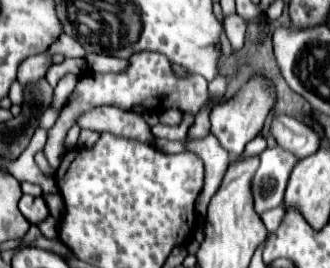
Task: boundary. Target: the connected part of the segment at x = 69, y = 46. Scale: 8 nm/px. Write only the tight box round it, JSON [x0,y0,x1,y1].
[46,34,86,62]

